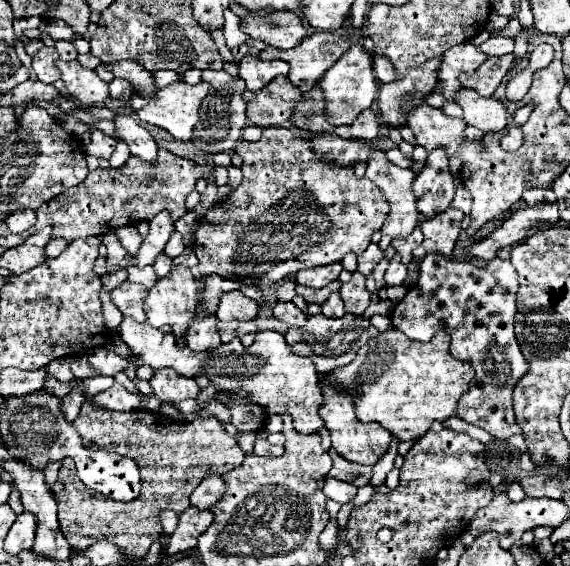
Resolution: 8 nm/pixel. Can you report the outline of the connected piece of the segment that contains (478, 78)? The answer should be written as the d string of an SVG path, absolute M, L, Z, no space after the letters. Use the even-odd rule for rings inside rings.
M507 53L499 57L489 57L475 73L471 73L471 77L463 75L461 77L461 87L469 87L481 95L493 95L493 91L499 87L501 79L507 75L507 71L513 67L515 55Z

